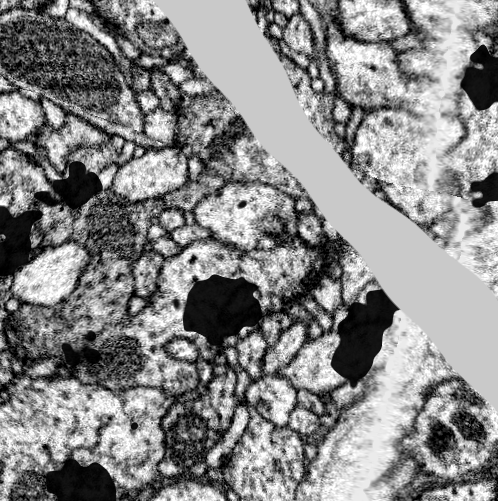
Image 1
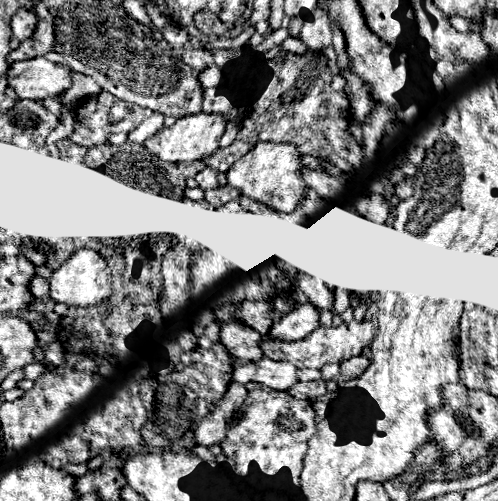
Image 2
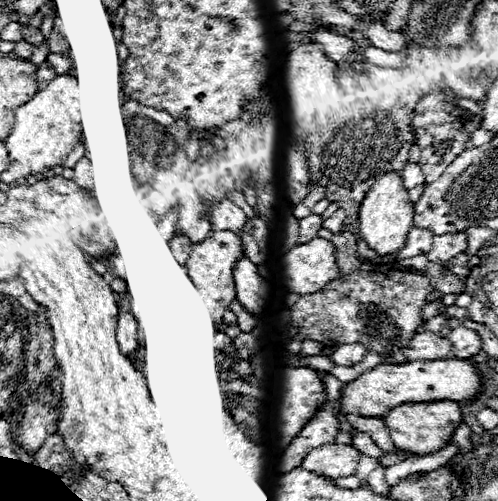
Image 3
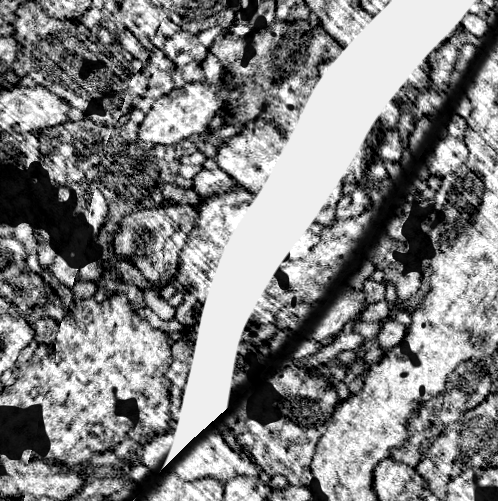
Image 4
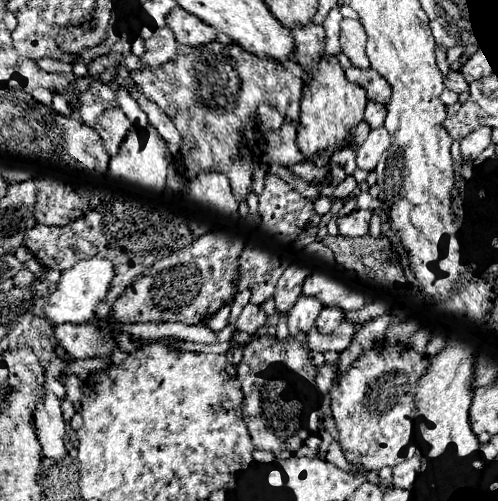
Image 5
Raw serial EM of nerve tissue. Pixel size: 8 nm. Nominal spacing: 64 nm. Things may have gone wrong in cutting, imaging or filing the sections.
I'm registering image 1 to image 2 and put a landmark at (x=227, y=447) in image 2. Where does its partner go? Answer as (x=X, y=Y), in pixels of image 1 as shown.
(x=227, y=479)

